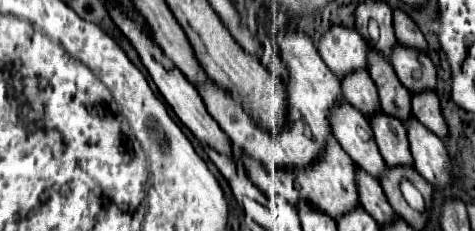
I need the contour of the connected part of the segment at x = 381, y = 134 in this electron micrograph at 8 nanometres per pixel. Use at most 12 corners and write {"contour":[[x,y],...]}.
{"contour":[[384,113],[370,125],[386,165],[412,163],[404,123]]}

